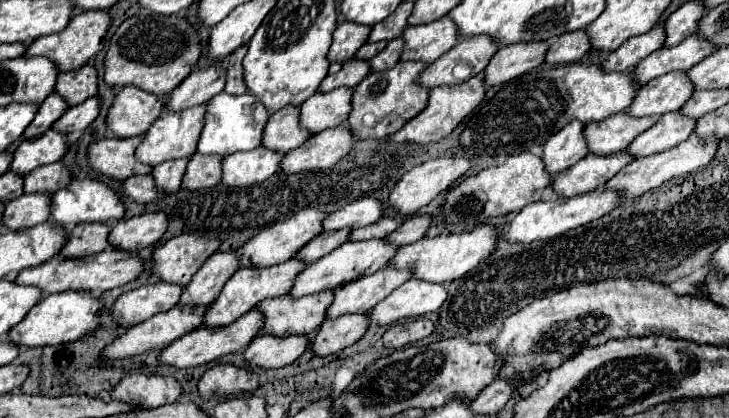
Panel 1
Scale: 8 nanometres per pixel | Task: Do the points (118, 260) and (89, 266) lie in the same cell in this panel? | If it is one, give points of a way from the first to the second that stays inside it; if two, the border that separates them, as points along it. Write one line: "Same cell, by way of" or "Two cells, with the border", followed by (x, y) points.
Same cell, by way of (106, 266)

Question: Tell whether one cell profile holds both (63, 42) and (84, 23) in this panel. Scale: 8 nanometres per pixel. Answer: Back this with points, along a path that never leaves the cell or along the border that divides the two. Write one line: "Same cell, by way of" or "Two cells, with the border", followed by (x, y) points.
Same cell, by way of (77, 42)

